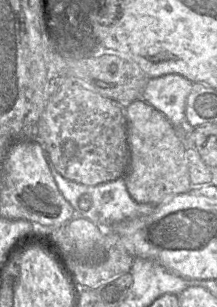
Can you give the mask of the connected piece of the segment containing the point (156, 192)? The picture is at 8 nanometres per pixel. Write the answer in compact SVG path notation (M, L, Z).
M145 100L126 107L130 163L124 178L130 196L138 203L163 204L192 188L186 148L171 122Z

